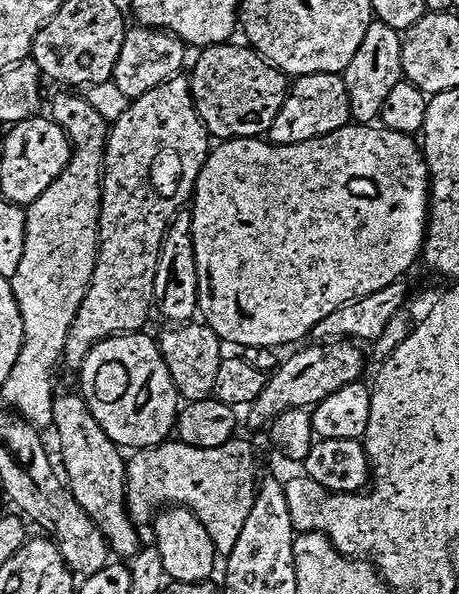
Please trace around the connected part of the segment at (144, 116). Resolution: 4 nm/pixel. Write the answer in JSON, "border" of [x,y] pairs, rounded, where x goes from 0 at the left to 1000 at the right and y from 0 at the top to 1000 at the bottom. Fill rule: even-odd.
{"border":[[[386,126],[362,133],[353,140],[344,140],[344,146],[285,165],[272,177],[279,178],[255,194],[253,205],[248,202],[242,205],[235,219],[235,234],[224,239],[227,268],[218,300],[218,370],[209,389],[209,446],[200,451],[200,468],[192,478],[192,487],[183,493],[179,510],[153,544],[153,557],[139,572],[135,596],[137,613],[142,616],[148,613],[157,625],[172,623],[174,613],[187,604],[192,593],[222,571],[244,567],[253,561],[292,561],[316,552],[314,545],[322,540],[322,525],[329,524],[331,527],[336,520],[333,480],[338,476],[340,444],[346,439],[349,419],[355,416],[357,396],[366,386],[368,372],[412,343],[427,315],[431,295],[440,288],[444,271],[458,256],[458,242],[453,244],[458,226],[453,215],[440,207],[425,177],[418,175],[418,138],[407,128]]]}

